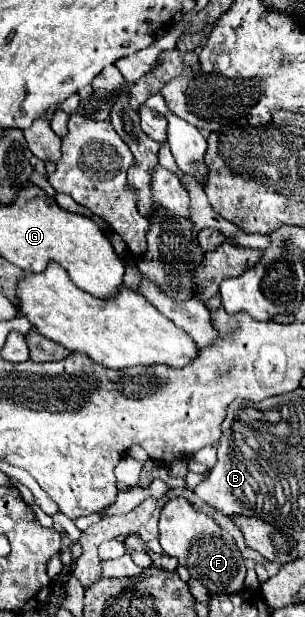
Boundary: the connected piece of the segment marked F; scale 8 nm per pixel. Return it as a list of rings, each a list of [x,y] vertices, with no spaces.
[[[183,497],[169,499],[161,509],[159,543],[163,551],[183,565],[193,579],[203,583],[209,591],[241,591],[245,579],[245,563],[235,539],[221,529],[215,519],[193,507]]]

